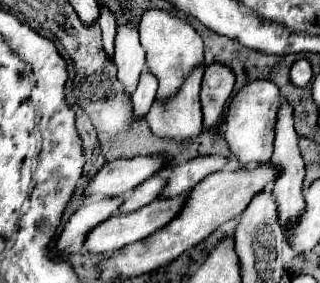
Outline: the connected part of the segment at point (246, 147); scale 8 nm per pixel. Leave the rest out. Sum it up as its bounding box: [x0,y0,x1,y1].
[221,80,281,168]

